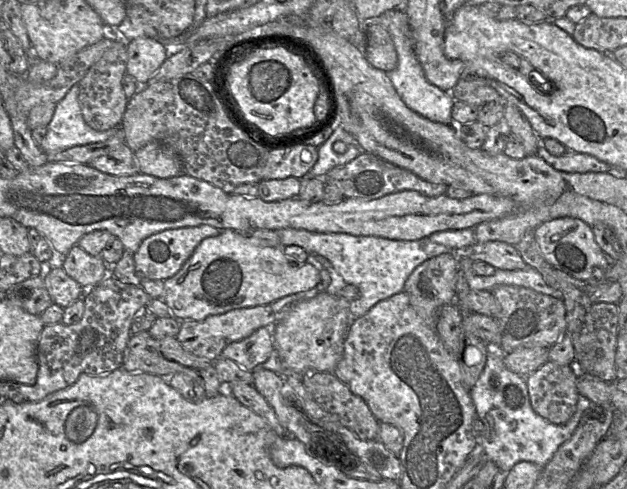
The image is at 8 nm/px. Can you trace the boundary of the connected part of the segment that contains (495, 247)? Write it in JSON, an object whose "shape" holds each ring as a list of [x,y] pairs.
{"shape":[[[502,241],[474,242],[461,252],[473,261],[484,261],[496,269],[518,270],[527,266],[516,247]]]}

